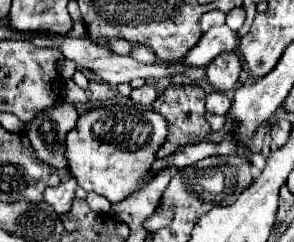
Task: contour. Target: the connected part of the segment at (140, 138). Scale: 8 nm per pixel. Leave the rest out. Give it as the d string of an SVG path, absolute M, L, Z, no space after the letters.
M104 106L80 116L78 126L66 136L70 172L78 186L96 192L112 204L140 192L152 178L150 170L158 148L168 136L168 124L162 114L136 106Z

